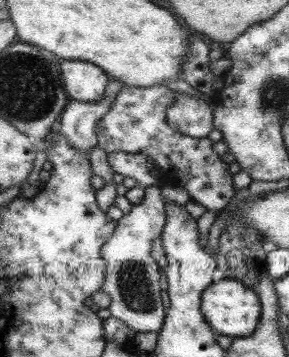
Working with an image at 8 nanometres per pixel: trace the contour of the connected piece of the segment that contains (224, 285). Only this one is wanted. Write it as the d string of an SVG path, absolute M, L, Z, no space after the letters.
M224 278L216 283L211 282L200 294L200 311L205 322L219 335L243 340L246 335L251 335L260 317L260 300L252 289L246 287L241 281Z

